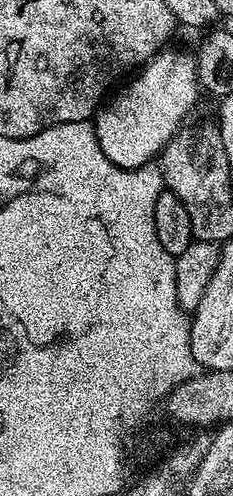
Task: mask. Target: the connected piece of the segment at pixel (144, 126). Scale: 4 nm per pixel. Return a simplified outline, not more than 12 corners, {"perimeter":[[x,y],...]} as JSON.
{"perimeter":[[159,52],[93,117],[118,168],[151,163],[200,93],[195,57]]}

